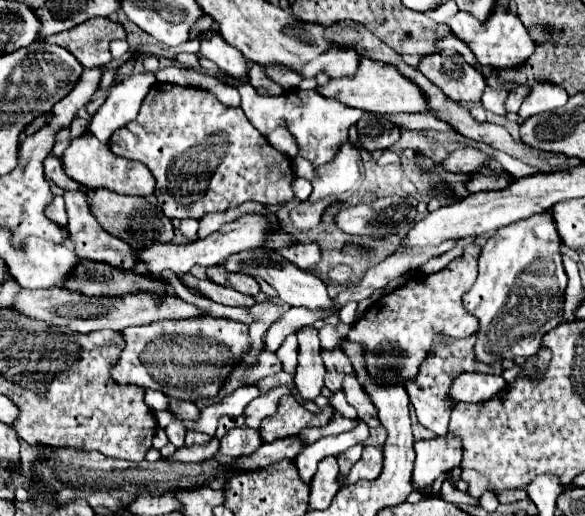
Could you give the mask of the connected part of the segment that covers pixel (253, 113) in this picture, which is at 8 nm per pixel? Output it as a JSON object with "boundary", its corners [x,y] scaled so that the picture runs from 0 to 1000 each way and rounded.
{"boundary":[[[417,163],[407,167],[407,178],[414,186],[414,213],[434,248],[455,264],[458,256],[489,244],[513,283],[513,302],[530,310],[533,322],[561,318],[574,302],[581,279],[595,271],[595,248],[609,240],[622,221],[619,213],[602,213],[568,190],[554,190],[540,182],[540,174],[492,174],[479,186],[462,190],[444,186],[427,163]]]}

